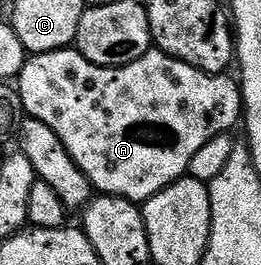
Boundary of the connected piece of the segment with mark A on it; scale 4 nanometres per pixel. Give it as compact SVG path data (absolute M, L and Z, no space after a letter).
M74 47L28 56L27 61L23 64L23 70L17 78L17 101L21 109L23 104L24 114L27 117L35 117L41 123L45 123L45 127L49 127L57 135L57 139L61 139L65 151L69 151L69 155L77 163L77 167L89 179L92 190L109 197L123 197L126 201L136 203L148 201L162 189L168 189L174 181L180 180L187 173L189 163L193 163L193 155L197 155L198 149L205 147L205 143L209 143L209 139L213 139L217 135L231 133L238 121L240 124L245 113L243 90L240 82L234 76L206 73L189 63L171 57L168 53L162 53L161 50L154 47L145 55L141 55L141 59L114 67L97 65L95 62L85 59Z

